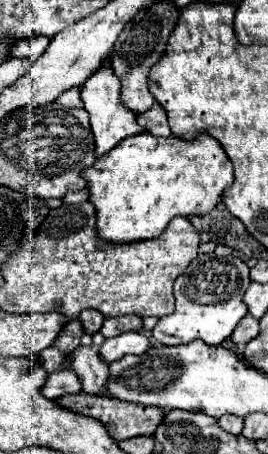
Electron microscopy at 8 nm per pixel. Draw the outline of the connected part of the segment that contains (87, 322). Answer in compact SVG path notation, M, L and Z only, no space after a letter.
M82 311L80 321L86 333L96 333L104 323L104 315L100 315L100 311Z

